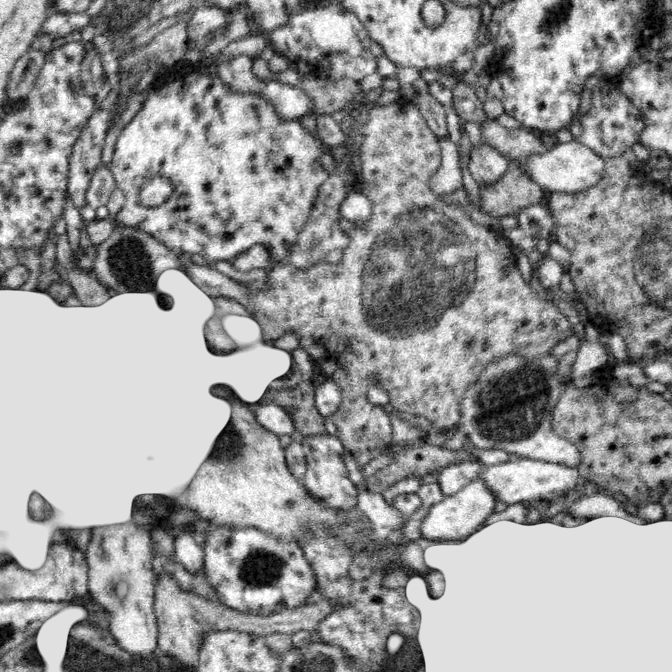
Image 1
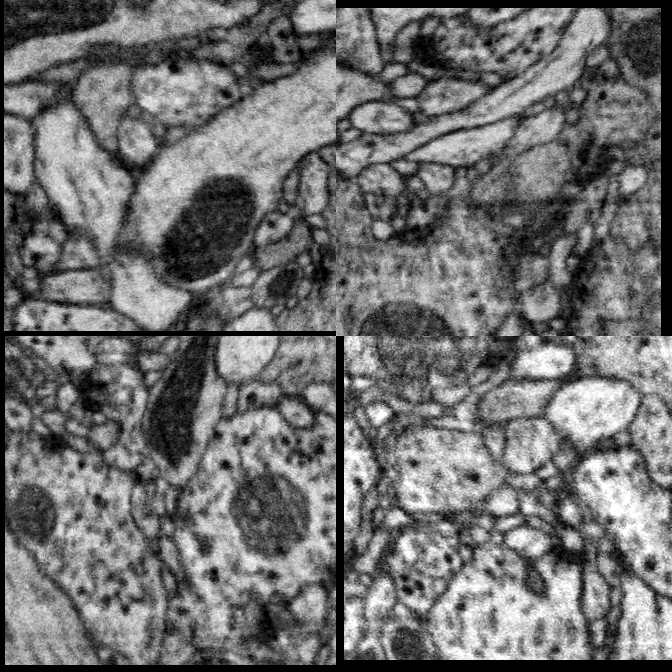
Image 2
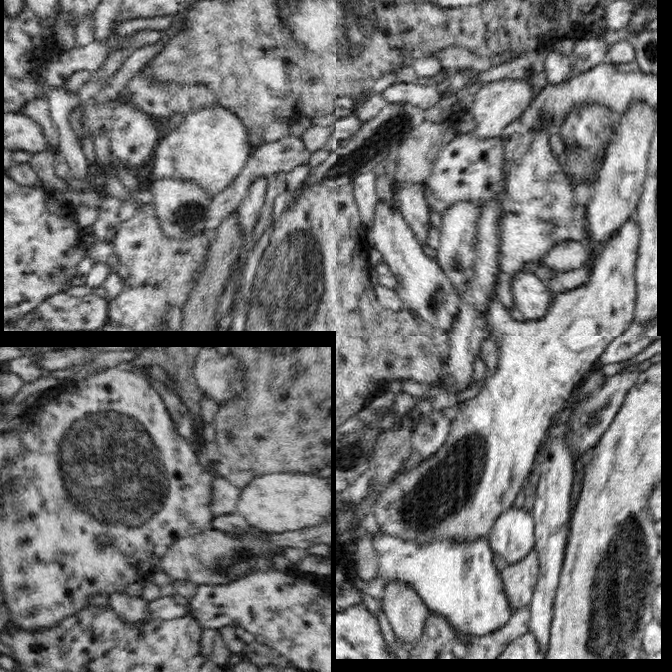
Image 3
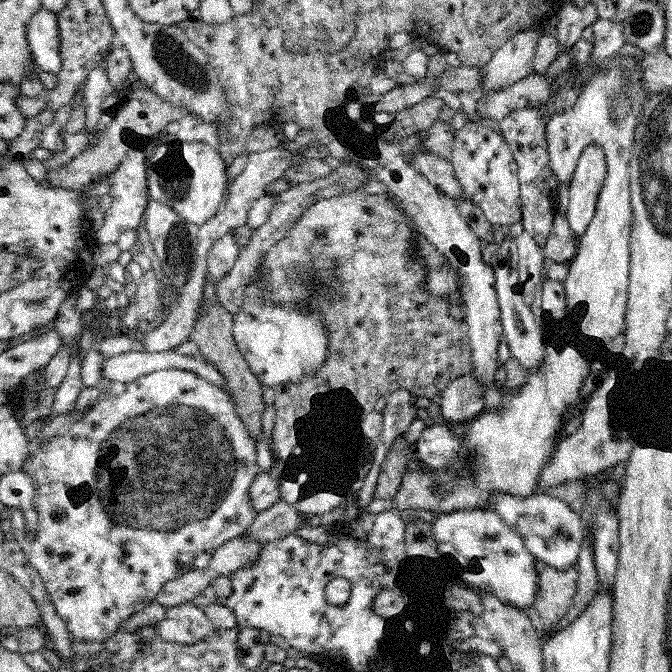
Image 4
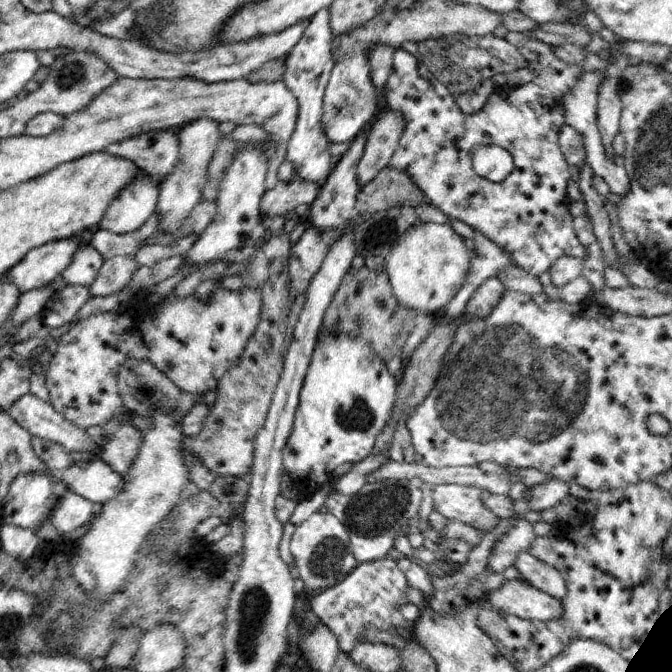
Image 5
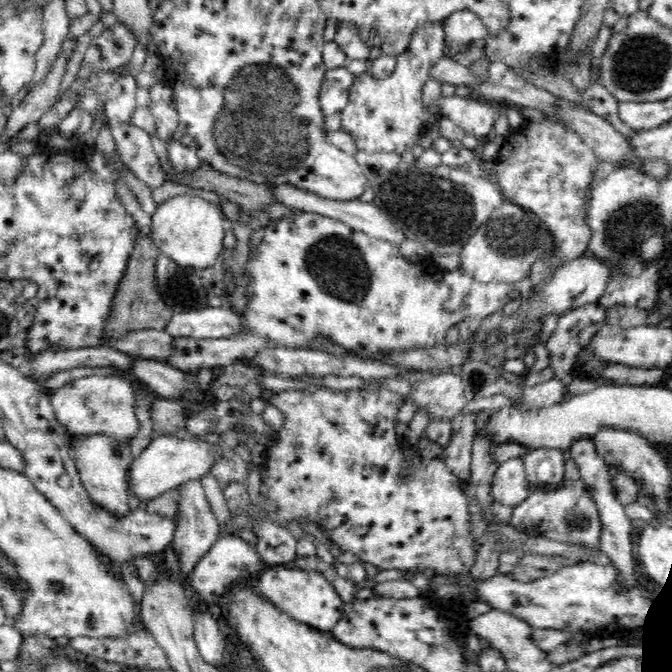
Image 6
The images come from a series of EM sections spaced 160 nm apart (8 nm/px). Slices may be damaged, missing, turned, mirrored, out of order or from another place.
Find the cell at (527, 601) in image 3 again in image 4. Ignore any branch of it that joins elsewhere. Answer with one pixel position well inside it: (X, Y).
(555, 588)

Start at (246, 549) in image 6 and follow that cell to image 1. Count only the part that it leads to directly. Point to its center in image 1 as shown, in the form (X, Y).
(453, 519)

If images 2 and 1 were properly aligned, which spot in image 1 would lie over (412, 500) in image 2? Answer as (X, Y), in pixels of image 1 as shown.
(357, 114)

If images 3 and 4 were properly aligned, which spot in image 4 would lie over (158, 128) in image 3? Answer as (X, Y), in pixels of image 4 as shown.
(158, 144)

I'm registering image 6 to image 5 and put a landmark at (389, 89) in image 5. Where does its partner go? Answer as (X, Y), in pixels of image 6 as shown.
(53, 358)

